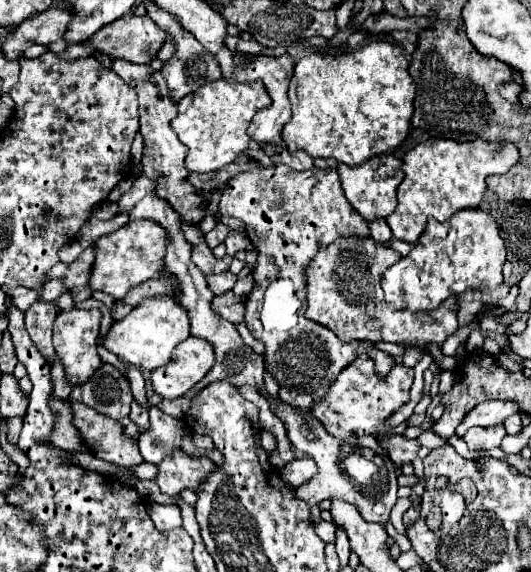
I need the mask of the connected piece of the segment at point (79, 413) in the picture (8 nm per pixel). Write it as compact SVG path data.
M73 402L73 424L85 438L89 452L105 462L117 466L137 466L143 462L139 446L133 438L123 436L123 428L117 420L97 414L93 408Z

